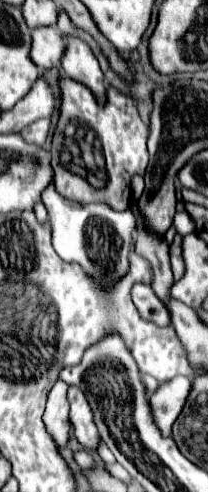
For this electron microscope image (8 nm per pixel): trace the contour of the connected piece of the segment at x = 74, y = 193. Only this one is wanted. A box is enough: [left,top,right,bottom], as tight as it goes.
[51,75,149,211]

